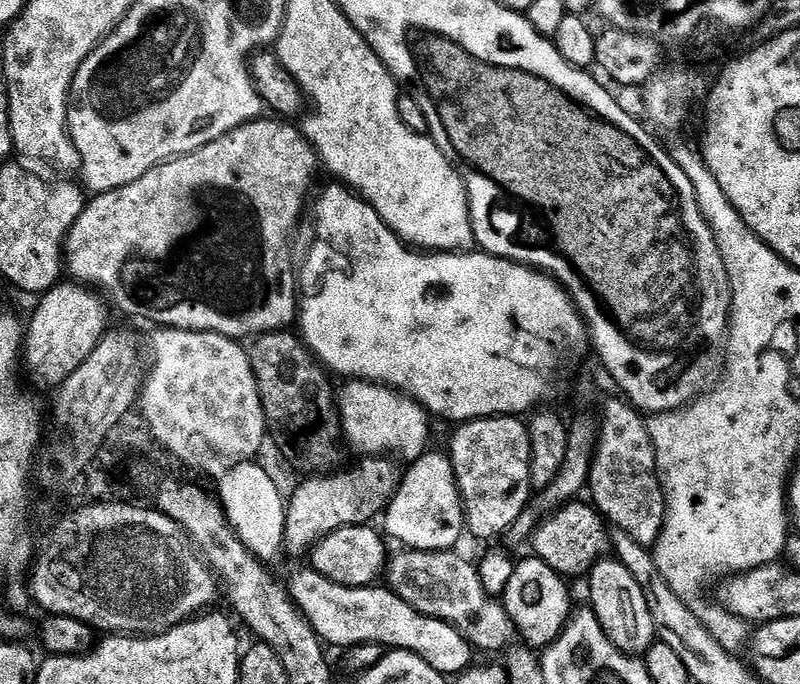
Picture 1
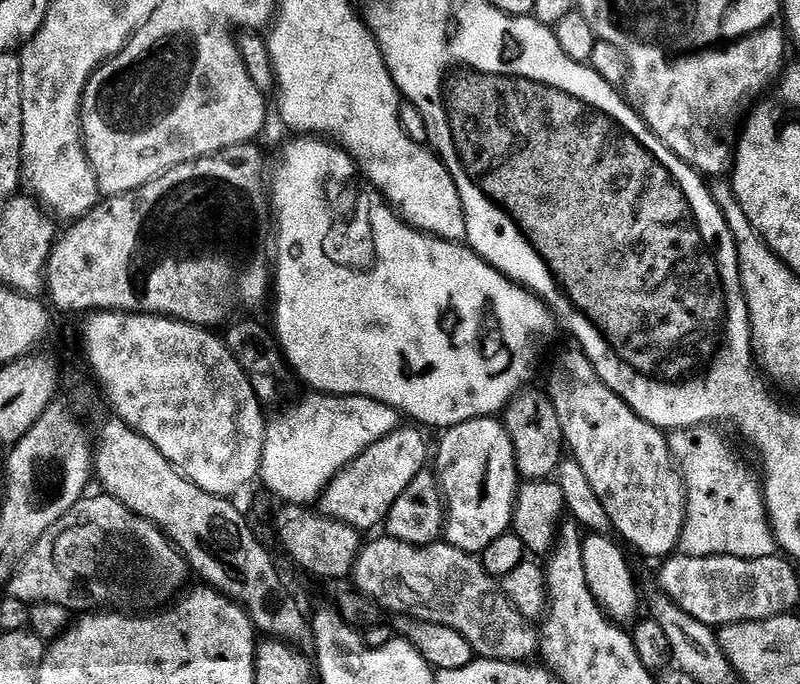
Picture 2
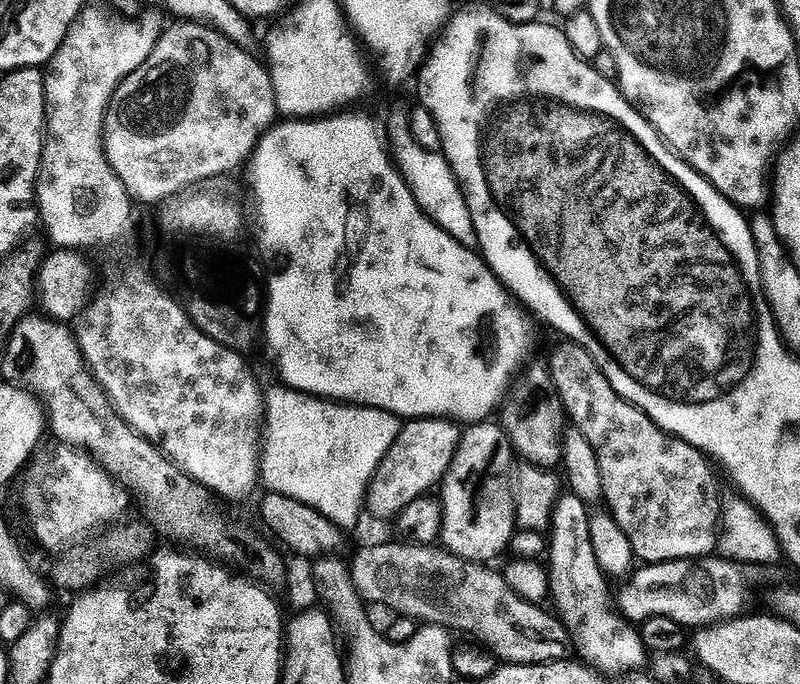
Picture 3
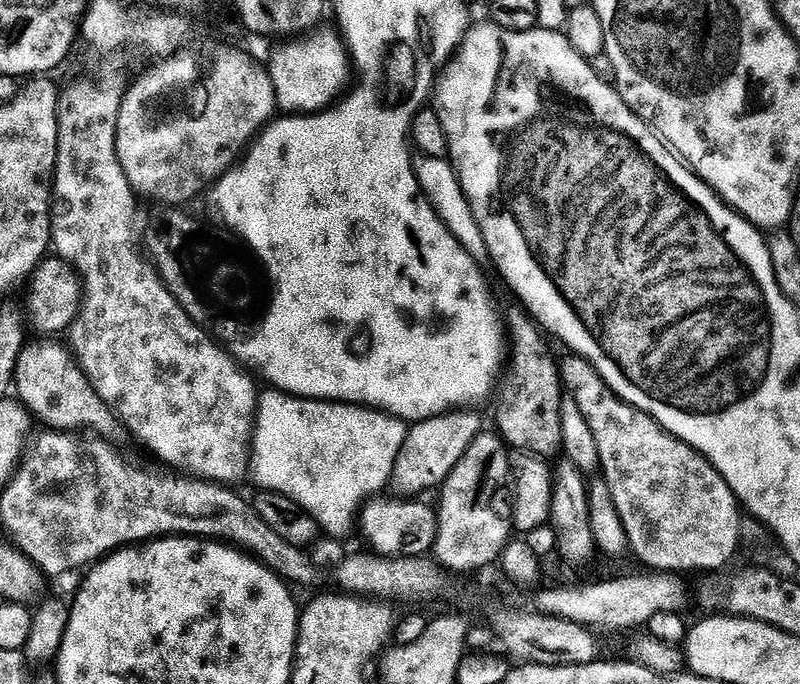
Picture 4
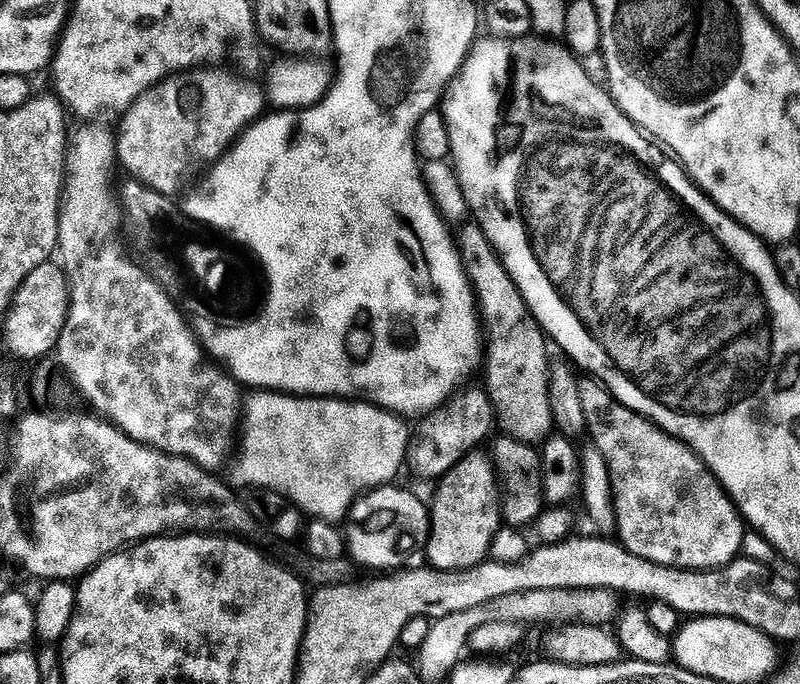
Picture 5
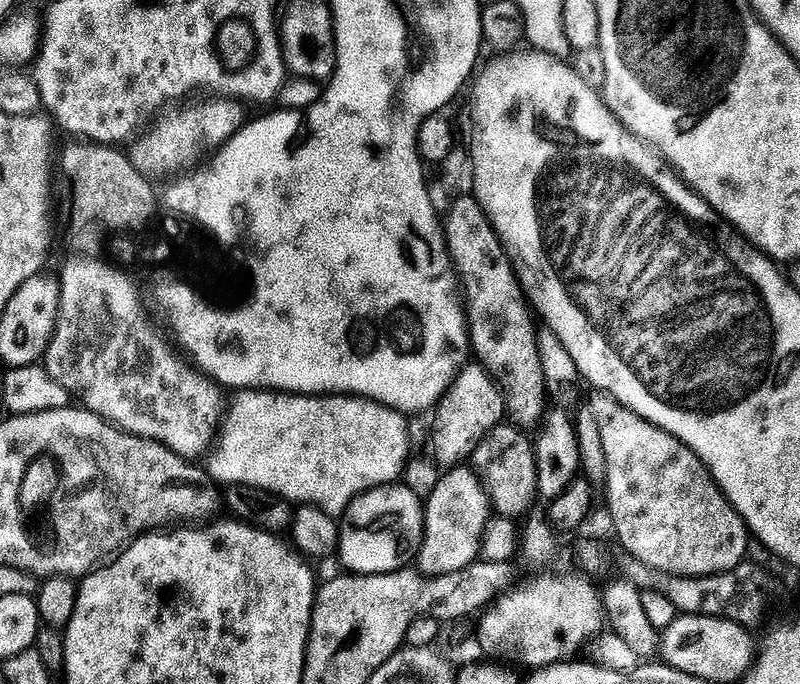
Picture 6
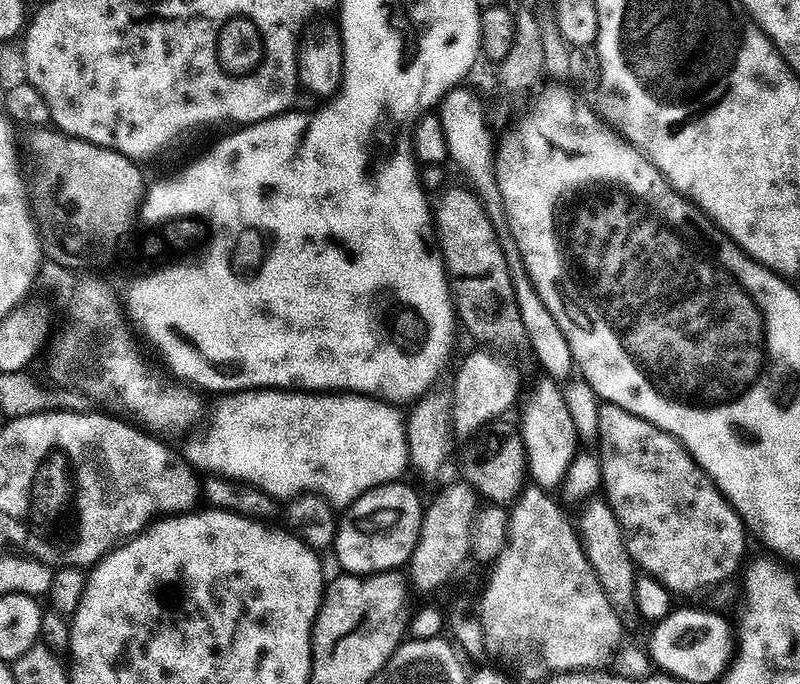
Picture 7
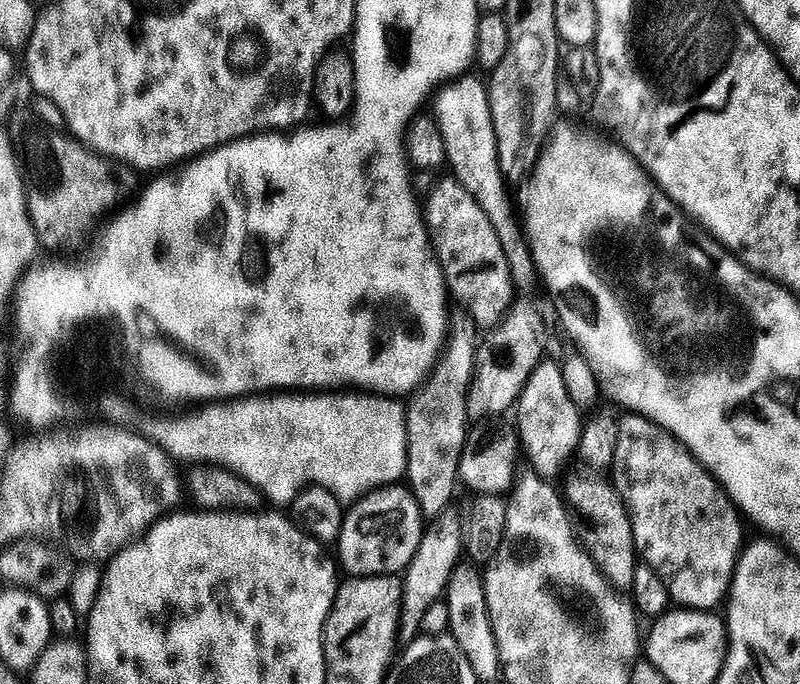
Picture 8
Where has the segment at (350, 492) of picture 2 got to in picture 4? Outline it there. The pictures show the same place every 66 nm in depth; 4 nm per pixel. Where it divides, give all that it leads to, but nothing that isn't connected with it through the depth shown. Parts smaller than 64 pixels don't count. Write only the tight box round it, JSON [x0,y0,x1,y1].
[391,410,482,498]

